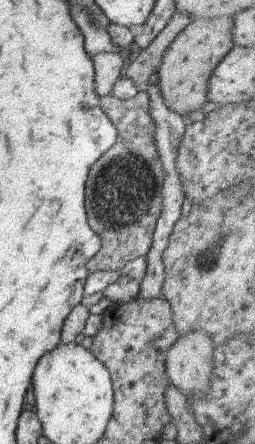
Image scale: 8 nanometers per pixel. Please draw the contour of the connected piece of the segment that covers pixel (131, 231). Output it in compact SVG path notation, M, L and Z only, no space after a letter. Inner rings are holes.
M143 86L128 99L119 100L113 95L101 98L101 110L115 125L116 141L91 166L85 186L85 212L90 229L99 237L97 256L86 264L91 272L99 271L99 264L111 266L121 272L124 266L137 257L145 256L150 247L151 235L161 212L164 172L154 145L156 126L150 117L150 100Z

